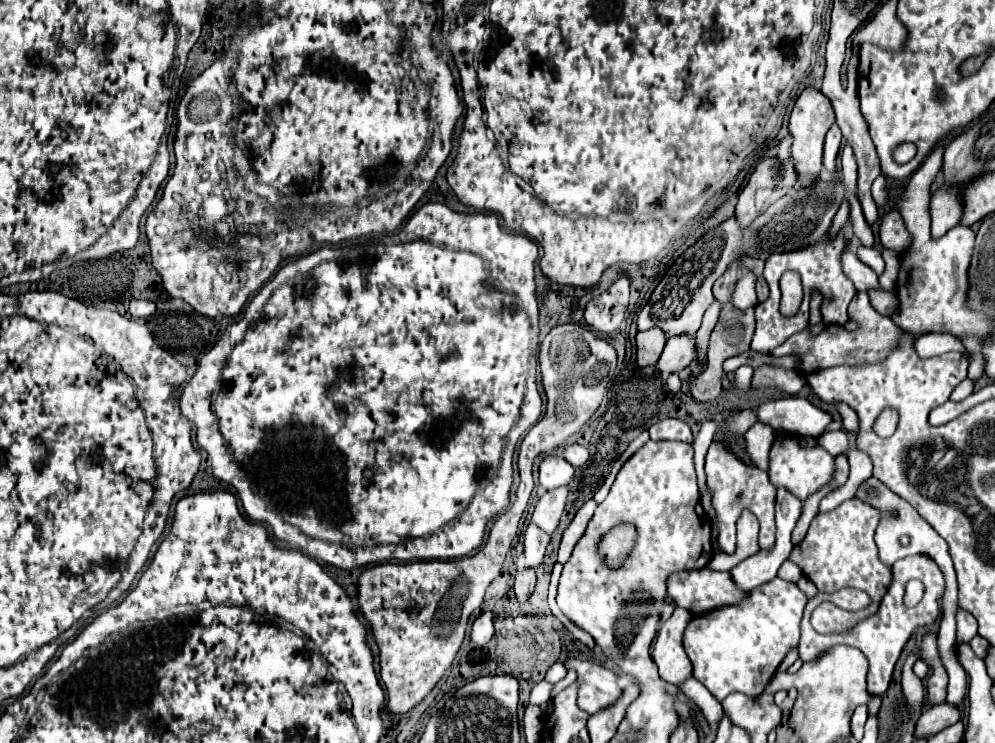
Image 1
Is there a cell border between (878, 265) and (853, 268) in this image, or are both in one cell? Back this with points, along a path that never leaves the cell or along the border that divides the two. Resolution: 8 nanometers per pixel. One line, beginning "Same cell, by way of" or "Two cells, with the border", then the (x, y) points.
Two cells, with the border (848, 248), (854, 251), (854, 254), (866, 266), (872, 268), (879, 275)

